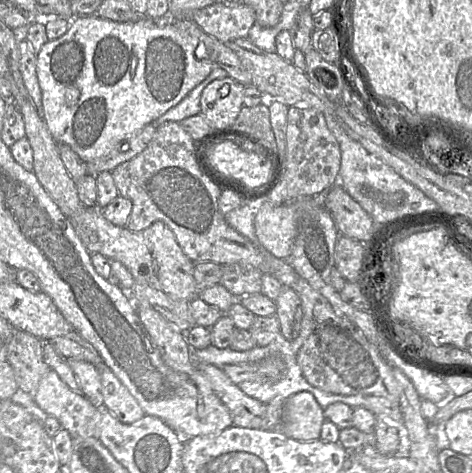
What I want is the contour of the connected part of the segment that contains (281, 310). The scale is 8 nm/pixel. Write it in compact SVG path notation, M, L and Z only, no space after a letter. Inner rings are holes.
M282 285L275 304L275 316L280 323L280 333L289 340L296 338L303 316L299 296L290 287Z

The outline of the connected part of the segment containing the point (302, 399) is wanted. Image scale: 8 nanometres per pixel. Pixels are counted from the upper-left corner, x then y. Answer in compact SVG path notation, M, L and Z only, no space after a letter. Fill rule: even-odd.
M301 391L286 399L281 431L297 441L315 441L320 438L324 419L314 396Z

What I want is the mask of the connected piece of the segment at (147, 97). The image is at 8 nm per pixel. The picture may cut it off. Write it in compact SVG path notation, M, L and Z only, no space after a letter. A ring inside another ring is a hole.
M97 15L75 17L70 21L69 30L60 38L46 42L37 55L36 74L42 95L43 120L50 134L57 143L70 146L85 163L107 155L120 142L140 131L180 103L189 92L210 75L213 69L219 68L209 60L197 59L195 49L194 39L190 38L186 32L181 31L174 25L156 25L154 19L150 17L138 22L115 22ZM70 86L76 86L80 90L80 98L73 106L67 105L65 101L65 92Z

